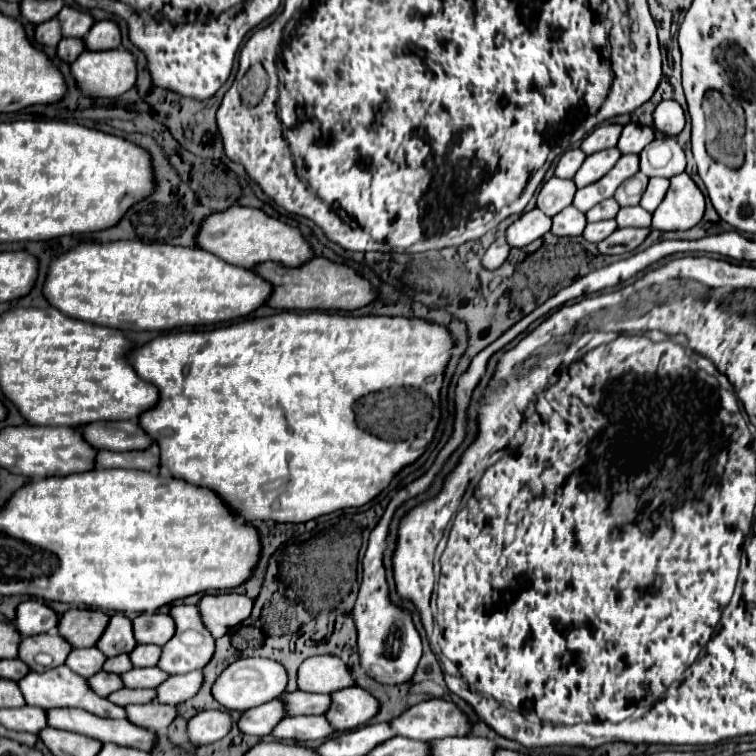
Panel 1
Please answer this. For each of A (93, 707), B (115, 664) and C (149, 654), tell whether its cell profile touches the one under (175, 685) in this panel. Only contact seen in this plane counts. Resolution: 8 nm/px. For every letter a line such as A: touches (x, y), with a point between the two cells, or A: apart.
A: apart
B: apart
C: apart

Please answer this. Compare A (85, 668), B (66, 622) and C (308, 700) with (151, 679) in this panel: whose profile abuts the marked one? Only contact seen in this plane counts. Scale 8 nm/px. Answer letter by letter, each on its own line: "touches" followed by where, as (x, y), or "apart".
A: apart
B: apart
C: apart

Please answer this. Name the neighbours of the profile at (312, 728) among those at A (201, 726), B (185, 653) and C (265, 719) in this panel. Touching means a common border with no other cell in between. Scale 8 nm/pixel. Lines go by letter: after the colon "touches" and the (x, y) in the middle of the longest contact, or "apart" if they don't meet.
A: apart
B: apart
C: touches (277, 724)

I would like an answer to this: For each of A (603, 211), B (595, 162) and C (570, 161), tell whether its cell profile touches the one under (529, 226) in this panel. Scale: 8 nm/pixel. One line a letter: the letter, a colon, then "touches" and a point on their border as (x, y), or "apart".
A: apart
B: apart
C: apart

